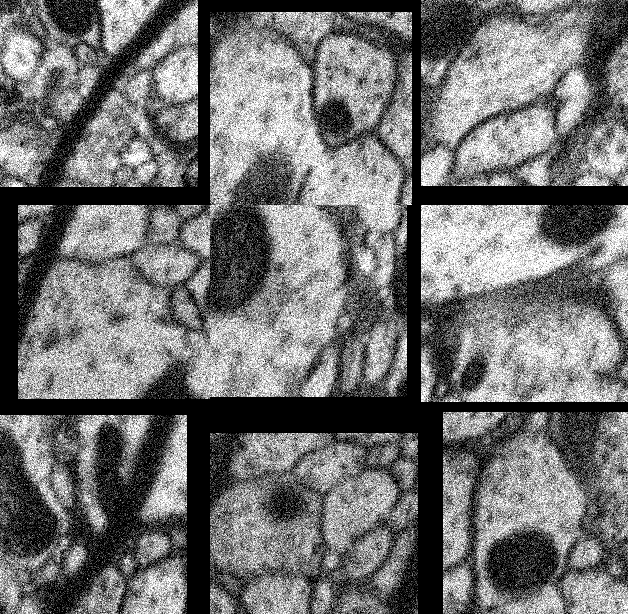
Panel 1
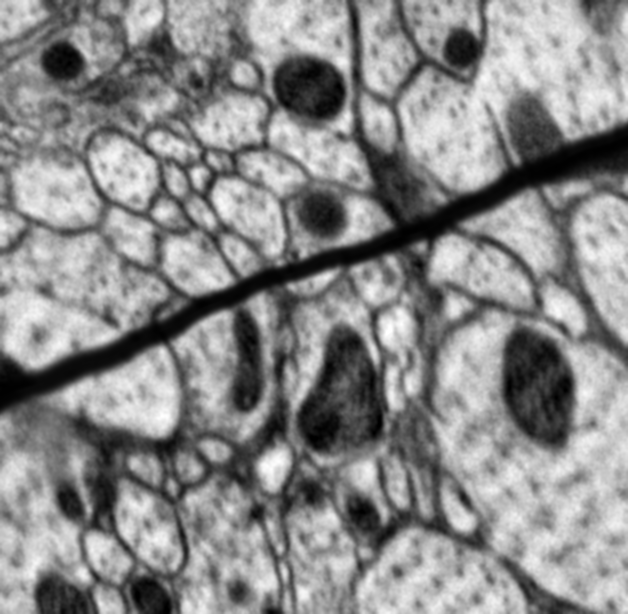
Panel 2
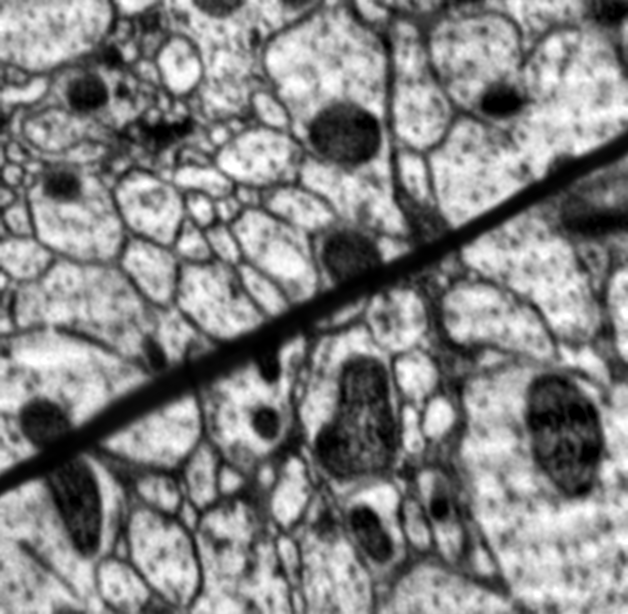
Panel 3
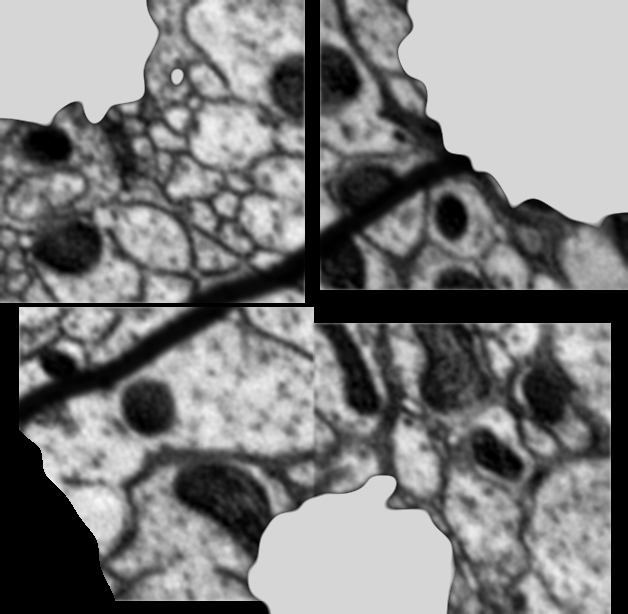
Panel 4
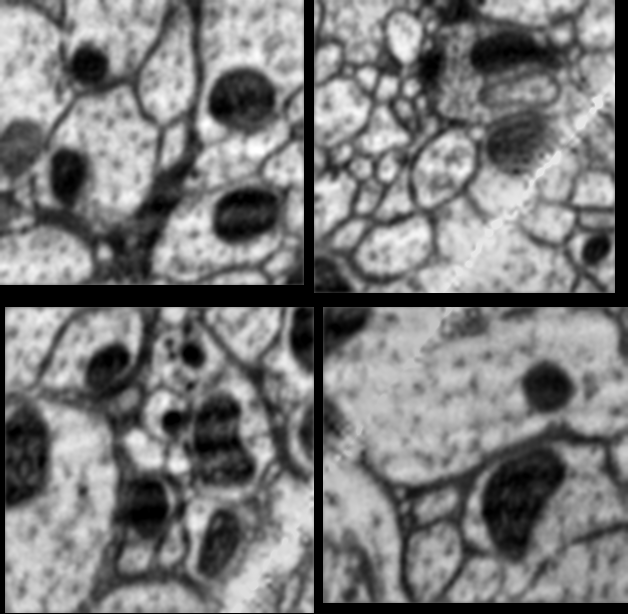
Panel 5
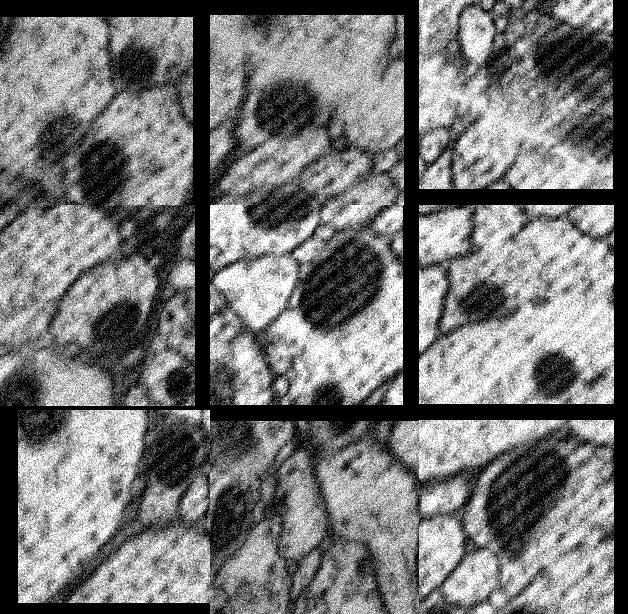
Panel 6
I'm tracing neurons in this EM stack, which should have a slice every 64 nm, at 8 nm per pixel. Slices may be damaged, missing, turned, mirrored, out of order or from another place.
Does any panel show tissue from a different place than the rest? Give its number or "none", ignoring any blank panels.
none

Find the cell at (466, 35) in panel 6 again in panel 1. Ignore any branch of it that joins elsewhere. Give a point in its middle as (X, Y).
(20, 49)

